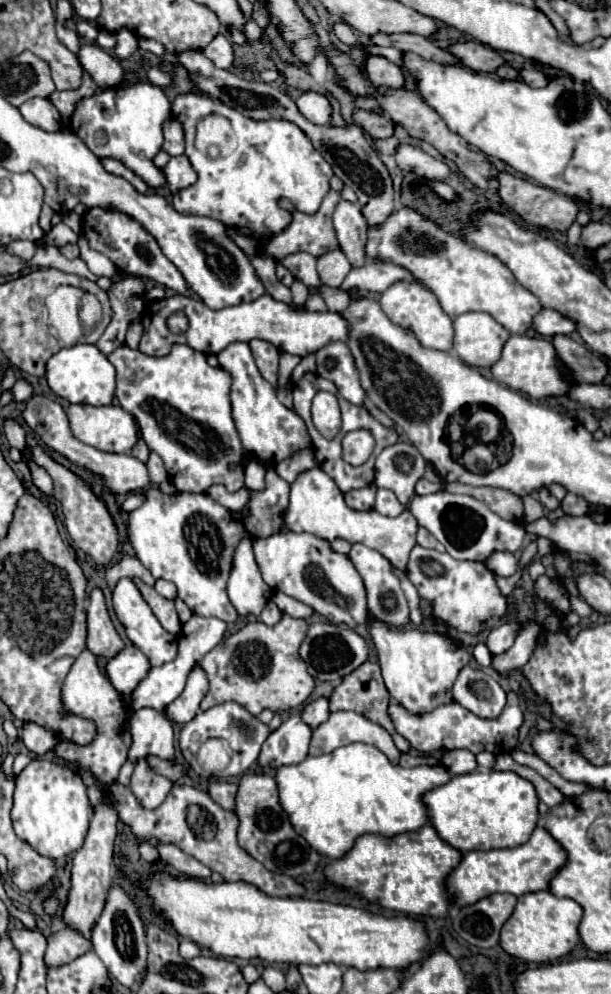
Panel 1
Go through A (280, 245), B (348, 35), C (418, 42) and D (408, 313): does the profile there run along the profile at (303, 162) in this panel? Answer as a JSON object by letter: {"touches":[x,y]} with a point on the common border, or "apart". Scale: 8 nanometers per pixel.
{"A":{"touches":[294,209]},"B":"apart","C":"apart","D":"apart"}

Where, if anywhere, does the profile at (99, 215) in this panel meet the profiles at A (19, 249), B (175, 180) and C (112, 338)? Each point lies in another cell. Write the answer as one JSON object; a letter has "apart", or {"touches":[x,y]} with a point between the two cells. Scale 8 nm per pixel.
{"A":"apart","B":"apart","C":{"touches":[134,275]}}

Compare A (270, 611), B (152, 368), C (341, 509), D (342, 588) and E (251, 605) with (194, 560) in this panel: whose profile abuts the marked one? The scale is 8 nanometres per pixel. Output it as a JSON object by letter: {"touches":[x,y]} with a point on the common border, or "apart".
{"A":"apart","B":{"touches":[192,491]},"C":{"touches":[287,507]},"D":{"touches":[268,536]},"E":{"touches":[230,574]}}

